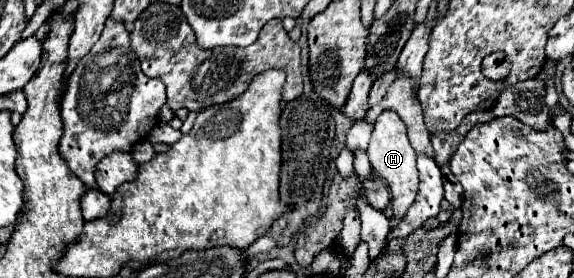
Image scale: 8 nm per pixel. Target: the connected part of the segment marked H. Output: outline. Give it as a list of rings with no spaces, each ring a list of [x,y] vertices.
[[[384,110],[378,116],[366,154],[368,154],[370,164],[372,164],[372,176],[376,176],[388,184],[388,190],[392,194],[392,198],[390,198],[392,222],[398,222],[408,212],[408,208],[412,206],[412,202],[416,198],[418,168],[416,168],[416,152],[414,152],[408,136],[406,136],[406,124],[402,122],[402,118],[396,112]]]

